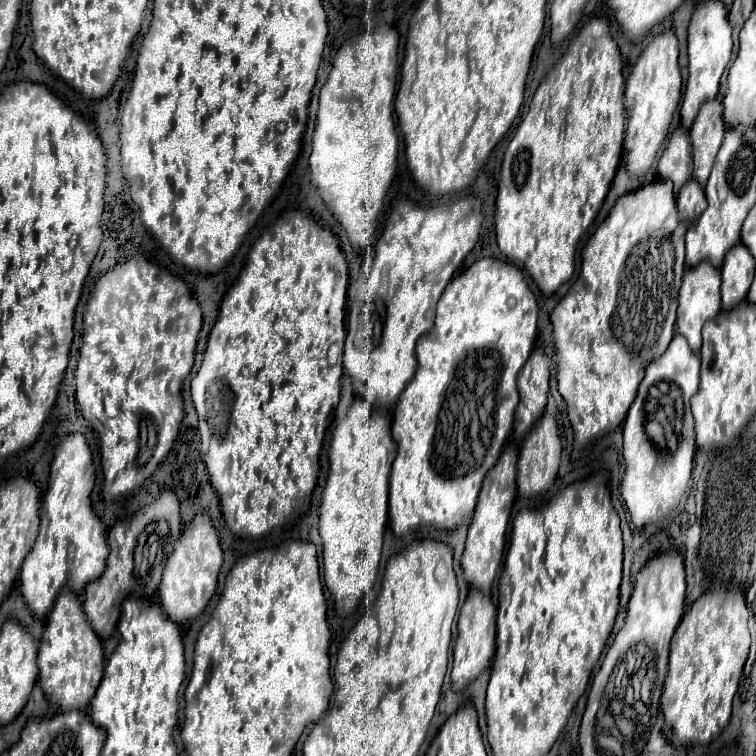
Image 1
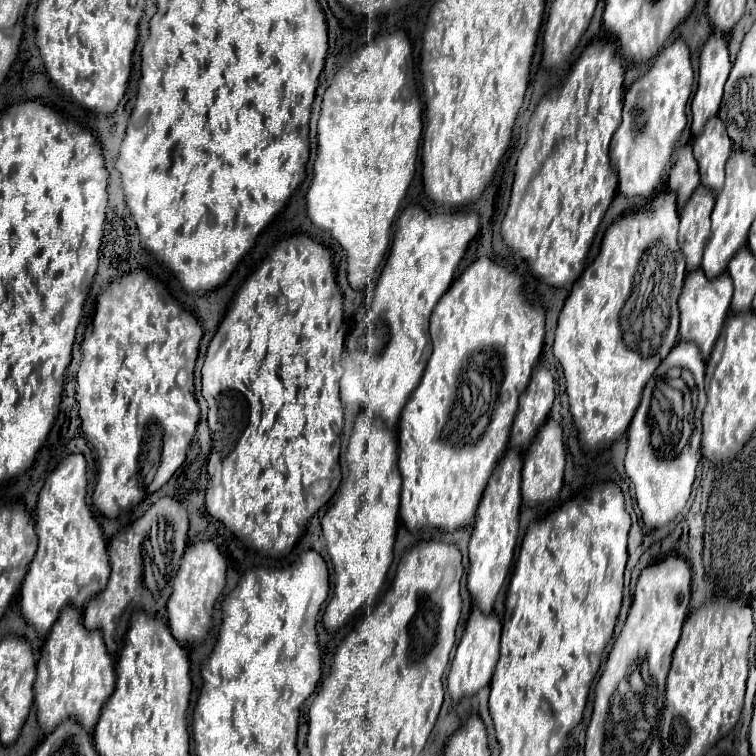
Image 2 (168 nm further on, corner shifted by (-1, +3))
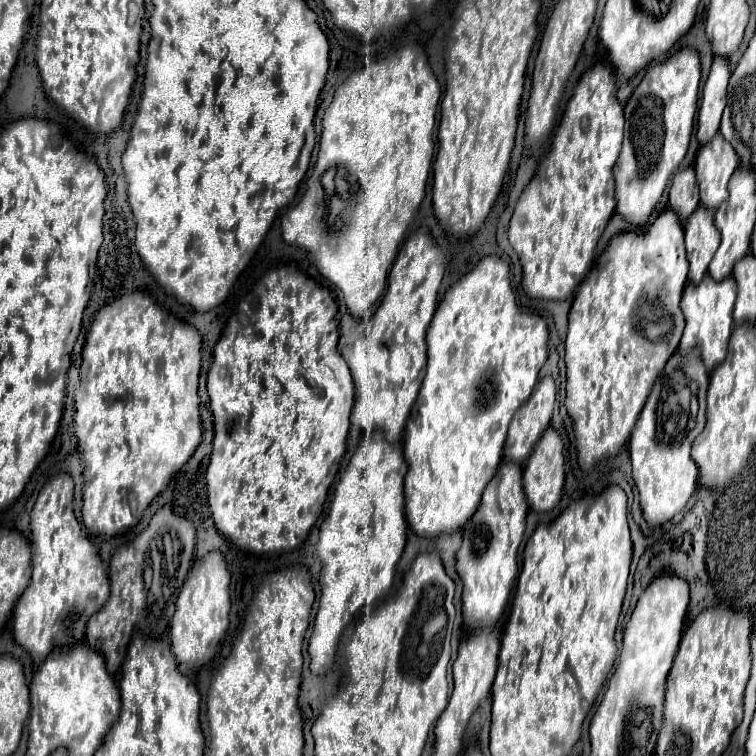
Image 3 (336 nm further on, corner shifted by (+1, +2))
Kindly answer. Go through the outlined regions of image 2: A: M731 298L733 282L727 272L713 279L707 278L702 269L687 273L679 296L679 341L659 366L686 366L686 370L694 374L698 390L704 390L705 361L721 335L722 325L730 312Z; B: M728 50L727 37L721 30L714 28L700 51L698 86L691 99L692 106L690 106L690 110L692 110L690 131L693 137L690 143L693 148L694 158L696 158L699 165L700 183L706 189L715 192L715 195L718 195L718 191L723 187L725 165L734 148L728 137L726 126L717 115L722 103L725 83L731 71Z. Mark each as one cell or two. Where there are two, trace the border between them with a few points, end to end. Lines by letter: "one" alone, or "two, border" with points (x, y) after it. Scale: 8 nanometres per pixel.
A: two, border (679, 339), (692, 341), (705, 360)
B: two, border (716, 115), (714, 114), (703, 125), (701, 132), (693, 137)

